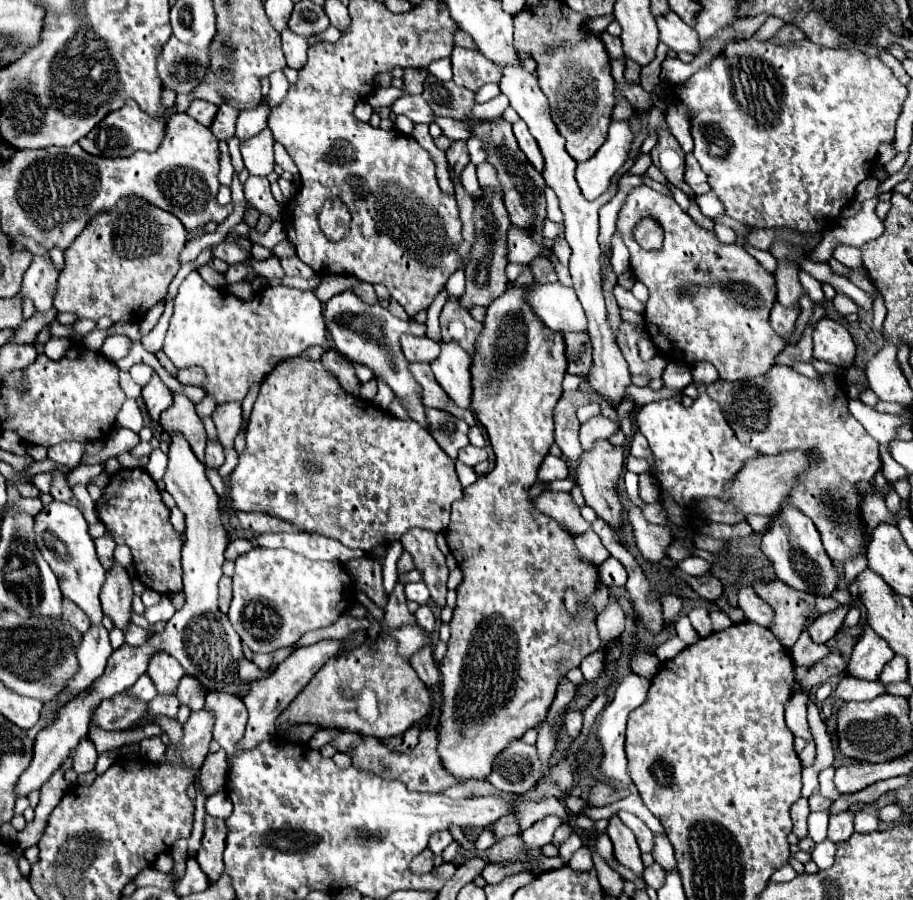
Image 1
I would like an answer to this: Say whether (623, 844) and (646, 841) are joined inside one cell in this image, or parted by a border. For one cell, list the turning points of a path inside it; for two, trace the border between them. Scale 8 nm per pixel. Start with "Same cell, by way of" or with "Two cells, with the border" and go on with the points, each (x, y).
Two cells, with the border (617, 814), (620, 820), (635, 834), (641, 853)

